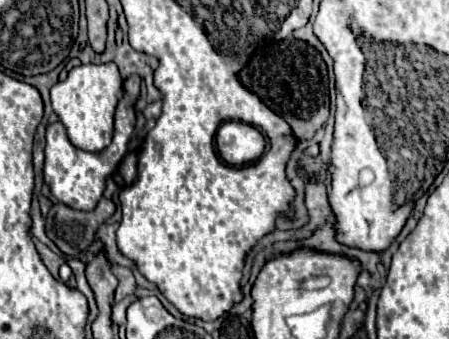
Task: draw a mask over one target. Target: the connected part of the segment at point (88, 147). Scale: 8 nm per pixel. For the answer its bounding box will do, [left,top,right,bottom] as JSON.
[51,63,123,151]

